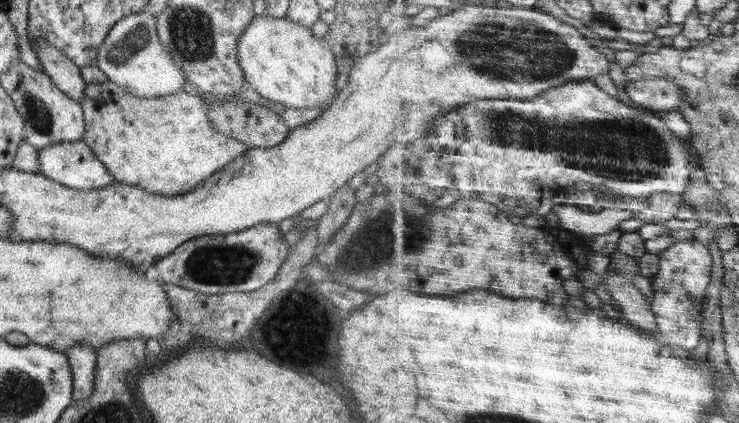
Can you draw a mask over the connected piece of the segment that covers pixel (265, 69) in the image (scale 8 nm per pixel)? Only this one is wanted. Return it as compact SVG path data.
M255 15L238 37L236 50L246 84L274 103L320 112L339 91L335 86L337 62L331 46L308 27L288 18Z

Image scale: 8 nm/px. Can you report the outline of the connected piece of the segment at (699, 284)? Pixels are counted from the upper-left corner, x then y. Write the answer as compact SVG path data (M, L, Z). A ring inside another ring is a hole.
M688 239L685 241L674 243L668 249L660 252L661 269L660 274L656 278L652 278L652 288L654 288L654 281L665 282L679 282L683 284L691 298L695 298L697 302L703 302L708 298L708 290L710 290L712 275L715 273L715 258L712 254L711 247L706 246L696 239Z

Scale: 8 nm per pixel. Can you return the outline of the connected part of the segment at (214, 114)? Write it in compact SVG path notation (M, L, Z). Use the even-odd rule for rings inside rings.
M235 95L228 97L208 97L209 109L208 118L216 132L221 132L224 136L236 141L251 145L252 148L272 148L275 145L284 142L288 138L290 129L286 126L281 114L277 114L275 109L265 105L257 105L246 101L237 101Z

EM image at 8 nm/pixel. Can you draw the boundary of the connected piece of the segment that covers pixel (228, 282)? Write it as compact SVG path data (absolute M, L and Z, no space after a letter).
M270 222L223 235L202 235L183 242L170 254L155 260L154 268L164 282L204 294L250 292L276 278L290 248L283 237L277 224Z

